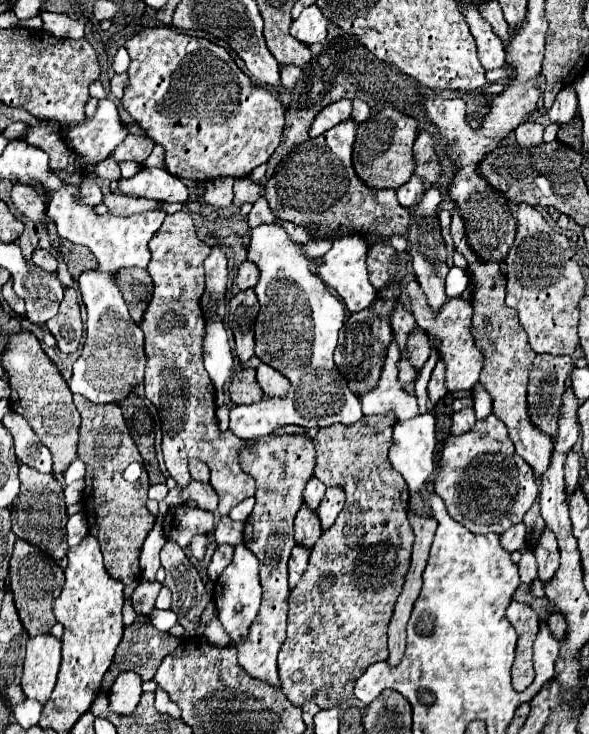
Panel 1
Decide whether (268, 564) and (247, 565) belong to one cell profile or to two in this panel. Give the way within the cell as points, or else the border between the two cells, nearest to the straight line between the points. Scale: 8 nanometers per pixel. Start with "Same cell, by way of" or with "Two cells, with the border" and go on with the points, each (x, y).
Two cells, with the border (235, 644), (243, 642), (249, 635), (262, 602), (262, 586), (260, 583), (258, 560), (253, 552), (243, 543)

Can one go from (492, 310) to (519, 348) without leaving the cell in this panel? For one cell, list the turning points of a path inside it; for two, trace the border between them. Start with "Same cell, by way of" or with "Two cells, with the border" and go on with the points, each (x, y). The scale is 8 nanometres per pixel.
Same cell, by way of (505, 327)

